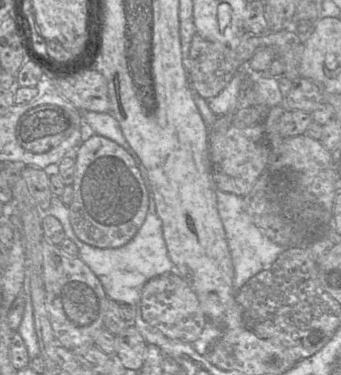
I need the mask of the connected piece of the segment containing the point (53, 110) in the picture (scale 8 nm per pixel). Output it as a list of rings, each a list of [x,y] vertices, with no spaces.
[[[40,105],[21,116],[16,138],[29,152],[41,154],[59,145],[74,129],[68,110],[57,105]]]

